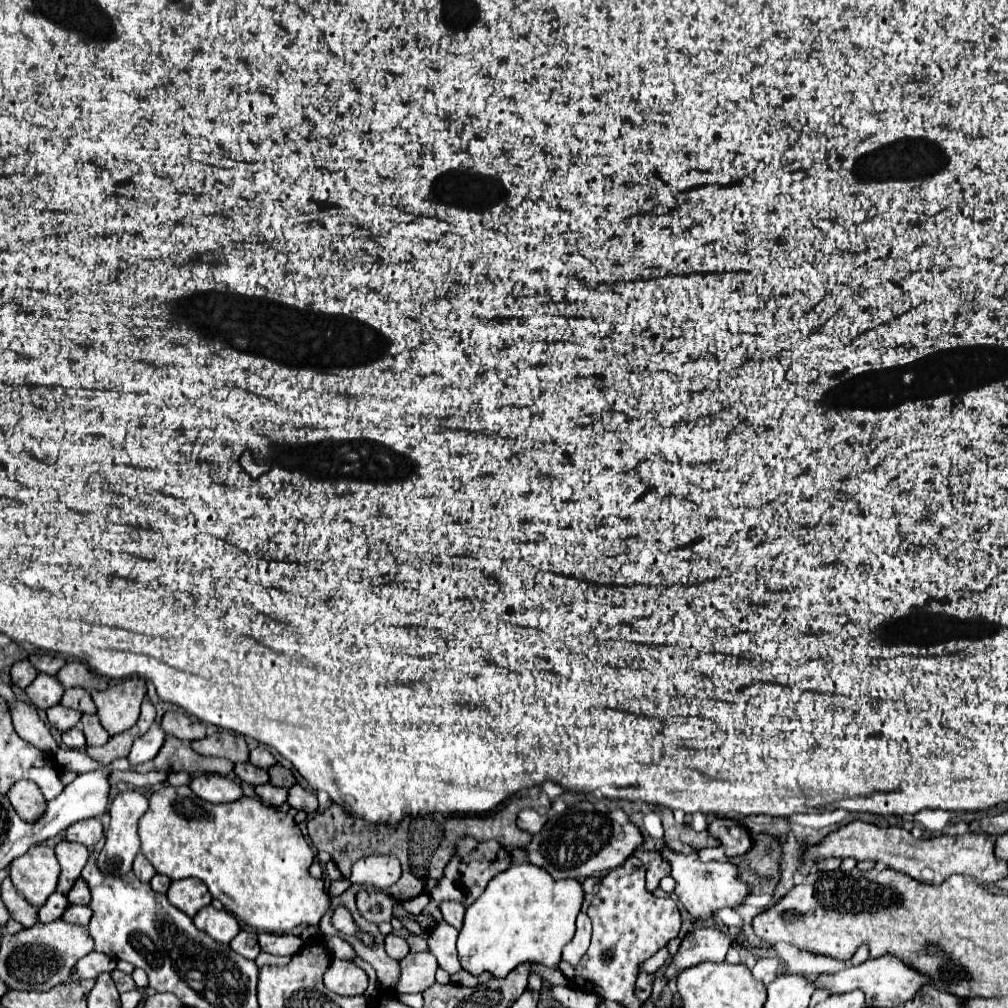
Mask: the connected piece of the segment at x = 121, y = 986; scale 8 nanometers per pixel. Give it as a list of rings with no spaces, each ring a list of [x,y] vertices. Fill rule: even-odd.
[[[114,970],[114,972],[112,972],[112,980],[114,980],[114,984],[116,984],[116,990],[118,990],[118,992],[130,992],[130,990],[134,990],[134,988],[136,988],[136,986],[134,986],[132,976],[128,976],[128,974],[120,972],[120,970]]]

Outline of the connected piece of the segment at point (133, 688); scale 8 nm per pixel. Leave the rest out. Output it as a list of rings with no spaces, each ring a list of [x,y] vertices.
[[[138,676],[122,680],[120,684],[110,686],[102,692],[92,690],[100,722],[110,732],[110,736],[130,730],[136,724],[144,696],[146,696],[146,682]]]

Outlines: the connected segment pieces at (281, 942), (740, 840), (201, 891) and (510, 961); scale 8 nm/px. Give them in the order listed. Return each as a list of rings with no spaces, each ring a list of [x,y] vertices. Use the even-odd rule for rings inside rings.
[[[260,932],[258,944],[262,952],[268,954],[278,954],[278,956],[292,956],[302,948],[302,940],[292,934],[268,934]]]
[[[716,818],[710,824],[708,832],[726,846],[726,856],[728,858],[738,856],[738,854],[746,854],[752,848],[750,832],[742,824],[738,824],[736,820]]]
[[[186,878],[186,880],[178,880],[178,882],[170,884],[168,900],[182,912],[196,916],[196,912],[200,908],[204,908],[212,902],[212,896],[210,896],[206,884],[202,884],[202,880]]]
[[[528,862],[510,866],[506,872],[494,876],[482,896],[466,908],[464,924],[458,934],[458,958],[462,970],[470,972],[472,976],[490,972],[494,978],[504,978],[522,962],[536,962],[550,968],[558,968],[562,948],[572,940],[576,932],[576,916],[582,908],[582,900],[584,892],[578,880],[554,880],[544,868],[538,868]]]

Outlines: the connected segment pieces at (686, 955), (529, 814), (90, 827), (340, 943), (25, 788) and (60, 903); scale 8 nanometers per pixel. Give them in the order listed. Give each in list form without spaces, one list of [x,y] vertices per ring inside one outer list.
[[[700,928],[690,932],[674,956],[674,962],[666,968],[666,978],[670,980],[676,972],[682,972],[700,962],[724,962],[730,948],[730,938],[716,928]]]
[[[522,810],[518,814],[518,828],[528,834],[538,834],[544,828],[546,820],[548,820],[548,816],[540,816],[534,810]]]
[[[90,818],[90,820],[82,820],[72,824],[66,830],[66,840],[68,842],[78,842],[84,844],[88,850],[94,848],[94,844],[102,838],[102,822],[98,818]]]
[[[326,936],[324,942],[326,942],[326,946],[328,946],[328,950],[332,952],[334,958],[342,958],[342,960],[352,960],[354,958],[354,950],[340,936]]]
[[[30,780],[16,782],[10,788],[8,798],[10,798],[10,804],[14,806],[14,810],[18,812],[18,816],[28,822],[40,820],[40,816],[46,810],[46,800],[44,800],[40,788]]]
[[[54,892],[46,900],[46,904],[38,910],[38,920],[40,922],[54,922],[64,914],[66,908],[68,908],[68,898],[60,892]]]

